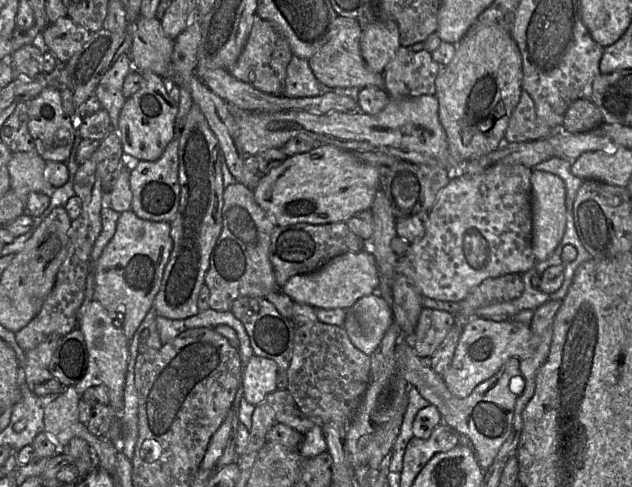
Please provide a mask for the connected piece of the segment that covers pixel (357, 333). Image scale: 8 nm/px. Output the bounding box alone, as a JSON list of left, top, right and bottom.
[343,294,393,356]

